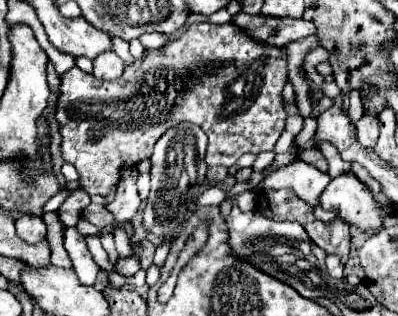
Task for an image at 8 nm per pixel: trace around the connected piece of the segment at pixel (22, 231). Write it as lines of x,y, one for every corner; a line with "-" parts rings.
26,214
16,222
16,232
26,244
38,244
46,238
46,224
40,216

